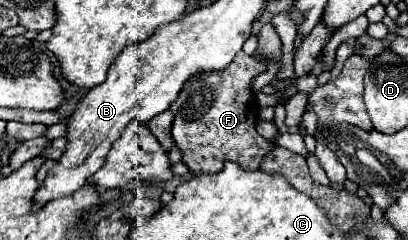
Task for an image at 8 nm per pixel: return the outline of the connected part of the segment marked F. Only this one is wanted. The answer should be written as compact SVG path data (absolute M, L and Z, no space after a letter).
M239 51L225 71L217 71L215 75L199 75L199 79L191 79L191 83L187 83L187 87L183 87L183 91L179 93L179 99L171 107L171 111L175 115L175 119L173 119L173 131L171 133L173 133L175 145L183 153L183 163L193 173L221 171L223 169L223 159L237 161L243 167L259 167L261 159L267 153L273 151L275 143L269 141L269 139L263 139L257 133L257 129L255 129L259 105L257 105L257 99L255 99L255 95L251 91L251 79L255 75L263 73L265 69L267 69L267 65L261 63L257 57Z

